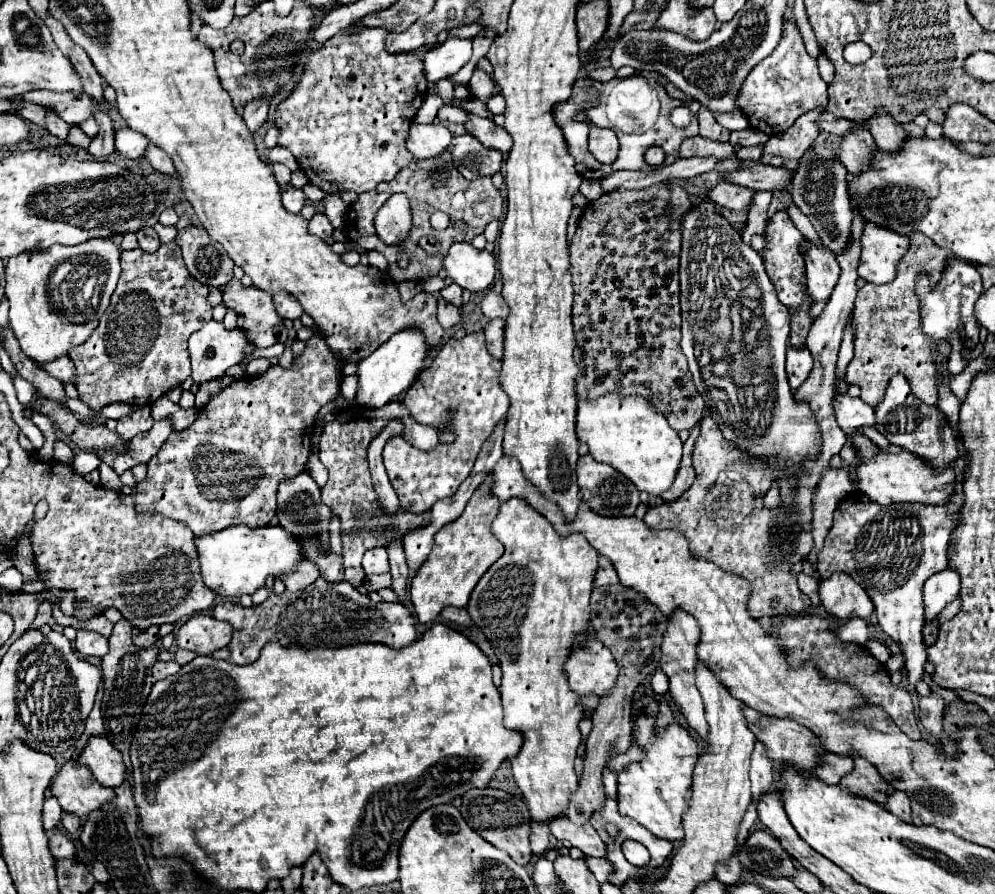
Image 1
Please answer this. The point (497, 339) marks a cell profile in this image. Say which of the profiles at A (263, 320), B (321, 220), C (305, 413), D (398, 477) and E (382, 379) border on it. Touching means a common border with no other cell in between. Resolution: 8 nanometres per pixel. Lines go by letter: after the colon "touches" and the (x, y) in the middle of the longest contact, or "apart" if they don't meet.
A: apart
B: apart
C: apart
D: touches (486, 346)
E: apart

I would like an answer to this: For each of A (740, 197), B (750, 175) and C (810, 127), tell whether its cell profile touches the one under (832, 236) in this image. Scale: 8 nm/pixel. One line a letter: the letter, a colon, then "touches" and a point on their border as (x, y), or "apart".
A: apart
B: touches (791, 181)
C: touches (807, 149)

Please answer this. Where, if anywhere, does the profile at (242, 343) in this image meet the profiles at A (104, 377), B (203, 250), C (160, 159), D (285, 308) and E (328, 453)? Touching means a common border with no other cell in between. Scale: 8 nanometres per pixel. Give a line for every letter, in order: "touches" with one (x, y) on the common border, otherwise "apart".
A: touches (187, 345)
B: apart
C: apart
D: apart
E: apart

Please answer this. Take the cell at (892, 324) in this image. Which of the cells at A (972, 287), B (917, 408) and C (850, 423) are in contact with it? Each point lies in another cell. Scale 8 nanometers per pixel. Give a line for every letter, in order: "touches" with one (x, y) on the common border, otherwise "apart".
A: touches (919, 308)
B: touches (910, 387)
C: touches (866, 403)

